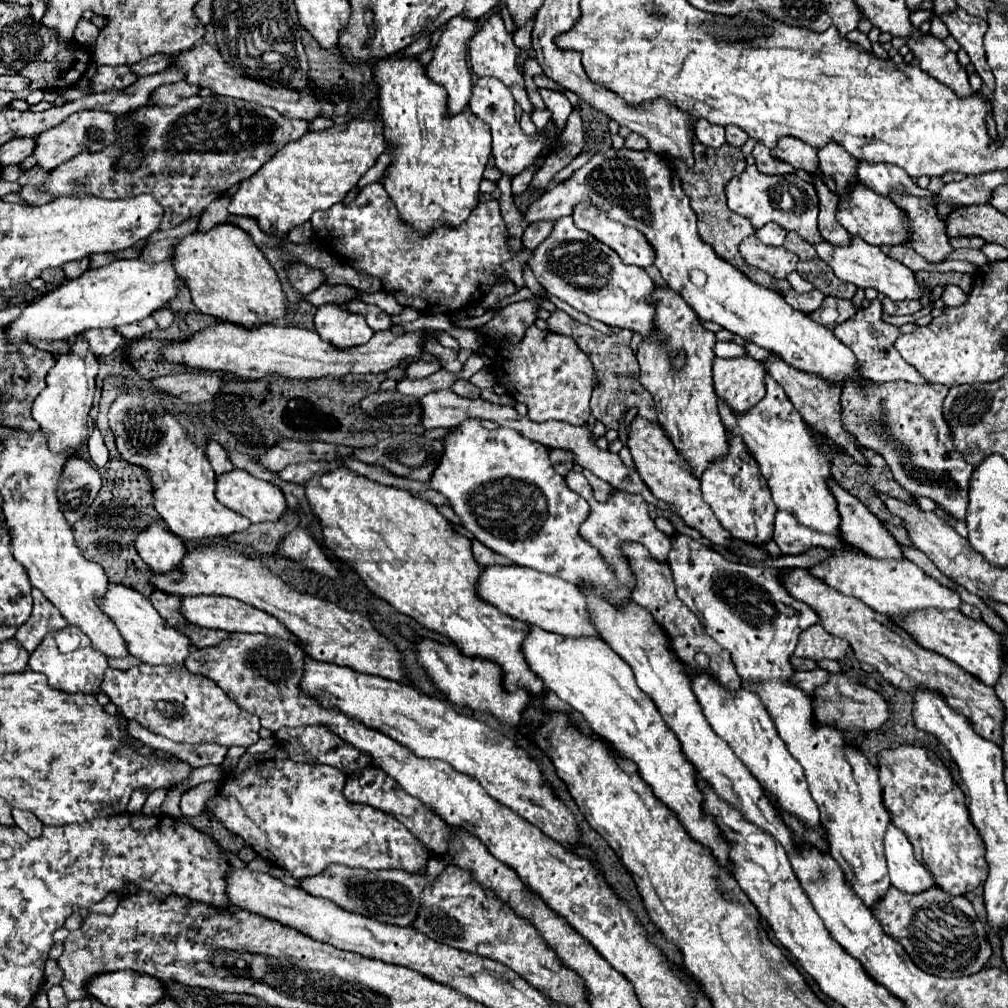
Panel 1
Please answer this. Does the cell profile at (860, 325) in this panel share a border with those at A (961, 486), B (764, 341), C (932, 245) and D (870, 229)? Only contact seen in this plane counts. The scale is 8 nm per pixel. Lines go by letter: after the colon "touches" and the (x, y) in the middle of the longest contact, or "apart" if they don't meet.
A: touches (893, 380)
B: touches (849, 350)
C: apart
D: apart

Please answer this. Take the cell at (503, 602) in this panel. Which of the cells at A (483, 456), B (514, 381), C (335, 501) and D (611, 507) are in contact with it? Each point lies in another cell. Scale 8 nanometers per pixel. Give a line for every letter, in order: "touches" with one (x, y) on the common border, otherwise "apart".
A: touches (546, 573)
B: apart
C: touches (493, 605)
D: apart

